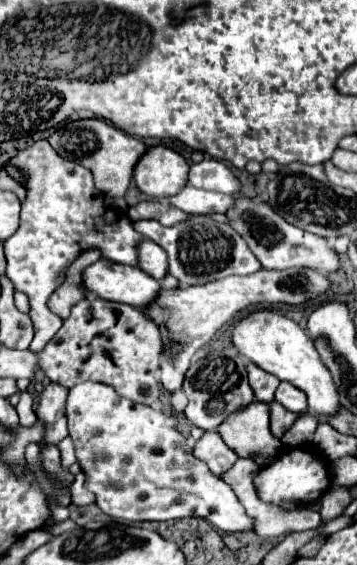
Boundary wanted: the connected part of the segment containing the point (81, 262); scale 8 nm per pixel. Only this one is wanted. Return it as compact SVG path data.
M90 250L82 254L69 266L64 282L54 290L54 294L48 300L50 312L54 312L56 316L60 316L64 320L70 314L70 308L86 298L86 292L84 292L81 284L81 273L84 268L96 262L99 258L99 250Z

